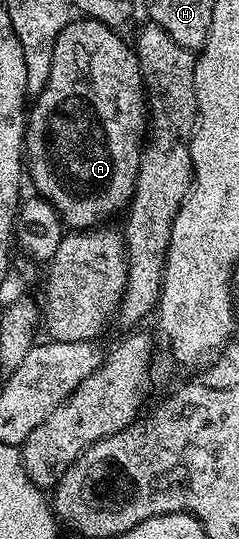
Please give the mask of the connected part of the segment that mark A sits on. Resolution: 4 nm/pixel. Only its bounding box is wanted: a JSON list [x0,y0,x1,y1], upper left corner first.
[24,16,148,231]

